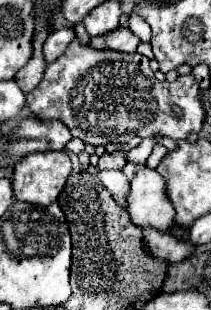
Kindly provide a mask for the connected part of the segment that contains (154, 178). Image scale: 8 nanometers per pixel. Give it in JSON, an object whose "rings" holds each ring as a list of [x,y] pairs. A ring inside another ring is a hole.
{"rings":[[[140,168],[130,182],[128,214],[132,224],[168,232],[174,222],[174,208],[166,198],[164,178],[150,168]]]}

